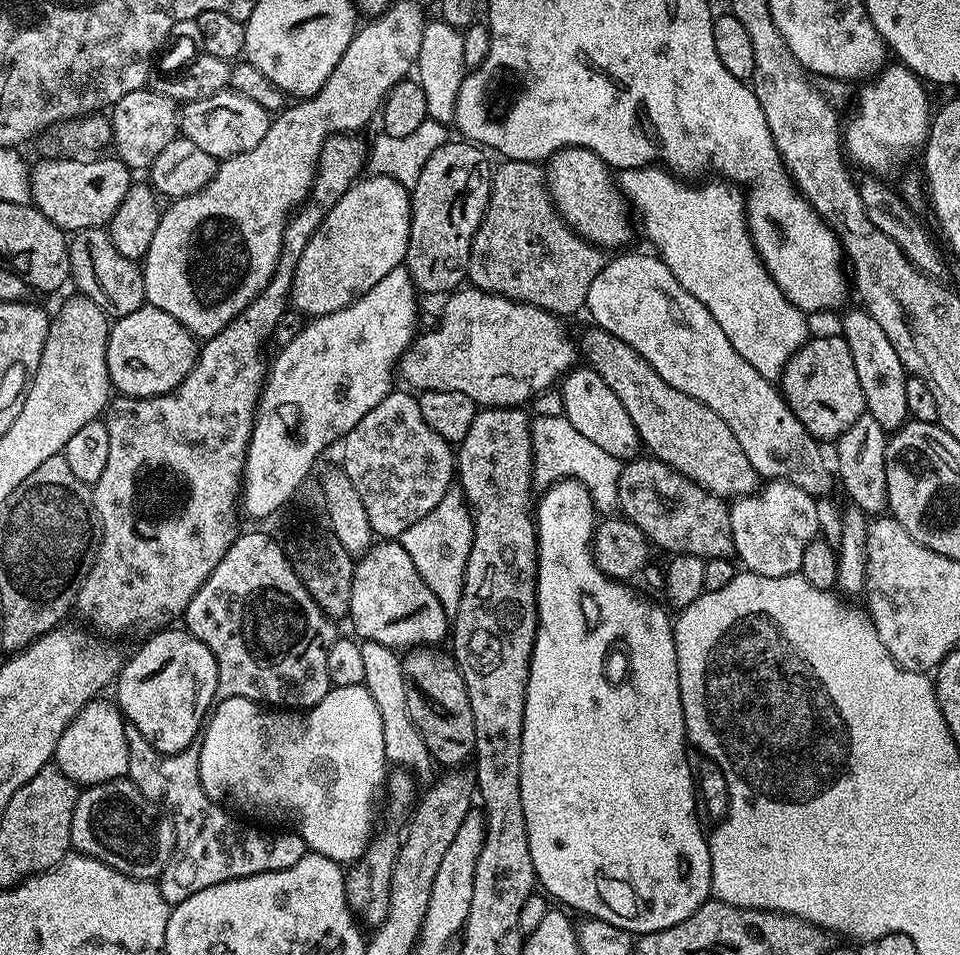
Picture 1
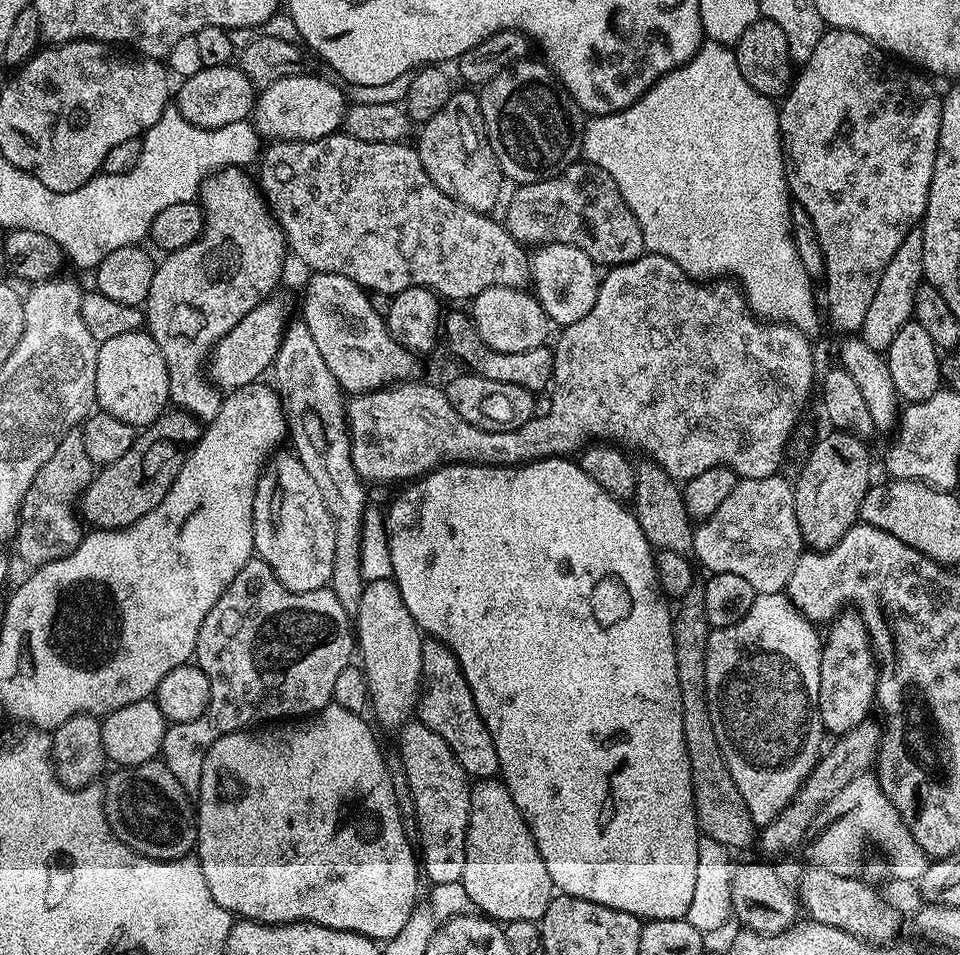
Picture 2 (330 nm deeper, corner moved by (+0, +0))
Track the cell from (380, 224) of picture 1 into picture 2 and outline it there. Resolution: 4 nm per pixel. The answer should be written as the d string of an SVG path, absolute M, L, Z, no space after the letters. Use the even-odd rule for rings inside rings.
M265 298L250 314L241 318L217 343L210 353L206 372L211 383L220 390L235 390L255 385L260 375L267 373L276 356L276 347L283 335L284 310L280 303Z

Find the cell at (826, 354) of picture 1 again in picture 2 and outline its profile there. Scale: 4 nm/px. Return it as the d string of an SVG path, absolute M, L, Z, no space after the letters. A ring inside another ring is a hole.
M913 230L906 234L906 238L902 238L902 246L894 250L894 258L886 262L886 270L882 270L882 278L878 278L878 288L874 290L874 298L871 299L858 329L858 335L866 342L866 346L883 353L890 342L894 342L894 334L898 334L898 330L902 330L902 326L913 319L914 296L923 274L922 234L919 230Z

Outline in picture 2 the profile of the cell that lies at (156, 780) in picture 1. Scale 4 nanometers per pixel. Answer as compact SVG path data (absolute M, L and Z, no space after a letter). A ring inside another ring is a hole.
M247 560L197 630L194 663L208 679L208 709L188 724L165 727L158 756L172 777L184 782L188 772L199 773L202 753L220 736L230 736L261 722L304 718L328 707L332 700L334 678L349 667L351 660L348 659L354 656L354 636L349 630L349 621L347 624L340 620L343 616L343 608L328 590L288 592L276 581L276 575L264 560Z

